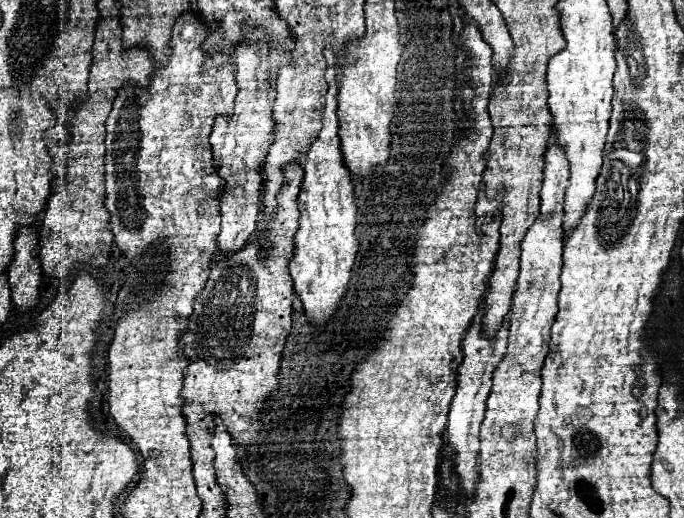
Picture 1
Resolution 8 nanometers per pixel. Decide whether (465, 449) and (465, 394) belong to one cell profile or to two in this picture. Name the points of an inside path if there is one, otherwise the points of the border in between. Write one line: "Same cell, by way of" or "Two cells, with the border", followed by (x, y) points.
Same cell, by way of (459, 421)

